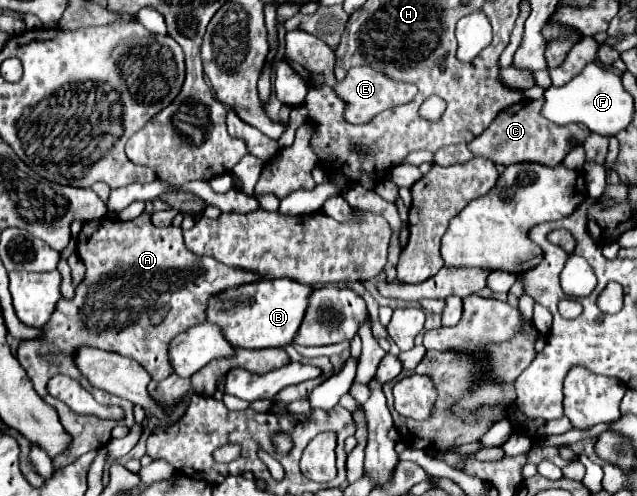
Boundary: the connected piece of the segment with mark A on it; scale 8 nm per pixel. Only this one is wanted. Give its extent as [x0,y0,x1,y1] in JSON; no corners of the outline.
[16,213,262,471]

